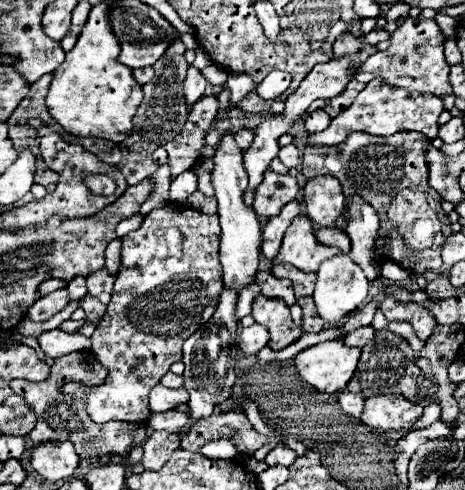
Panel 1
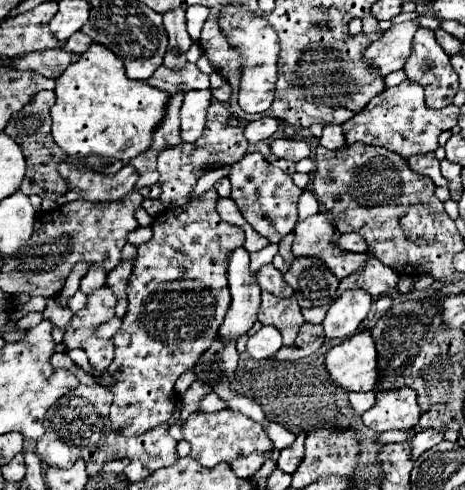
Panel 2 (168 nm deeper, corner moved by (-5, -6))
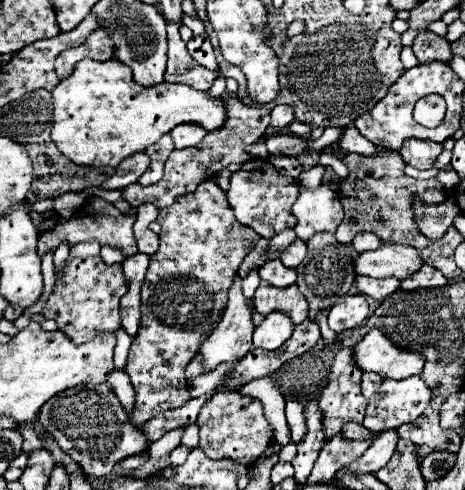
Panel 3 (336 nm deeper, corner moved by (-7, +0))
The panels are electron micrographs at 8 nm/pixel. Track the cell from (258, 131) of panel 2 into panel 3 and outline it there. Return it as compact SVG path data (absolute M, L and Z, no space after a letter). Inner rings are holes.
M277 105L273 111L271 111L271 127L285 127L285 125L291 125L295 121L295 113L293 113L293 107L291 105Z

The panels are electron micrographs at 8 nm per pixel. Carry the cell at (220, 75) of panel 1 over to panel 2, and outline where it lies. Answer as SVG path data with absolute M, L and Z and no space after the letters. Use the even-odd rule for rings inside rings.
M187 63L181 71L171 71L165 69L163 65L147 79L151 87L157 87L167 93L177 93L177 91L191 91L191 89L209 89L209 75L199 71L195 63Z

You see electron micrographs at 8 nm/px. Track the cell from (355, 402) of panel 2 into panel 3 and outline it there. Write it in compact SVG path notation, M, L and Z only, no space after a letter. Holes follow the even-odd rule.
M363 373L363 377L361 377L361 389L363 389L363 395L369 399L373 393L377 393L381 381L383 381L383 379L377 377L375 373Z

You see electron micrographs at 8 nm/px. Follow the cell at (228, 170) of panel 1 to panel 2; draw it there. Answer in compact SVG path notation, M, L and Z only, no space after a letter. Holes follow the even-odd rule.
M237 247L229 253L227 281L231 291L231 305L219 329L219 335L223 337L223 341L237 341L237 337L247 333L257 321L261 297L255 273L251 273L249 269L249 251L245 247Z

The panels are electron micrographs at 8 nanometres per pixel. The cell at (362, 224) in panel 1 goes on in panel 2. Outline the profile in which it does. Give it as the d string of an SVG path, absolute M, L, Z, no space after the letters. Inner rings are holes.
M365 251L365 257L367 259L365 259L365 265L361 269L357 269L353 275L341 279L339 291L361 287L361 289L369 291L369 295L379 297L379 295L385 295L391 289L395 289L397 283L399 283L399 275L391 267L383 265L375 257L375 253Z

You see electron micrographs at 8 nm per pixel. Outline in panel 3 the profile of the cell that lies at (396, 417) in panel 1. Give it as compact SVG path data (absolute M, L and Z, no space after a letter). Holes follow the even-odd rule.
M419 375L401 379L401 381L385 379L381 383L379 391L369 399L367 415L363 419L363 425L373 433L383 433L383 431L389 431L389 429L397 429L403 423L415 421L425 411L429 401L431 401L431 389L427 389L425 381Z

